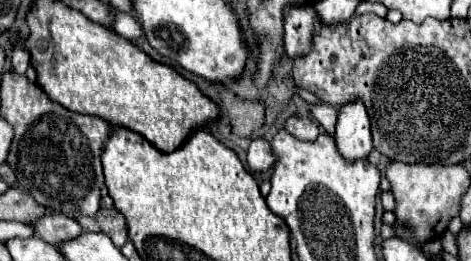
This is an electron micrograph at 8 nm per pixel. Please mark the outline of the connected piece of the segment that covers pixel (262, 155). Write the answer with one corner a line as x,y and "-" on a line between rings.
257,138
257,140
251,142
251,146
249,146
249,150
247,150
247,164
249,164
251,170
255,170
255,172
269,170
269,168
275,164
273,158
275,158
275,156
273,156
271,146
269,146
267,140

